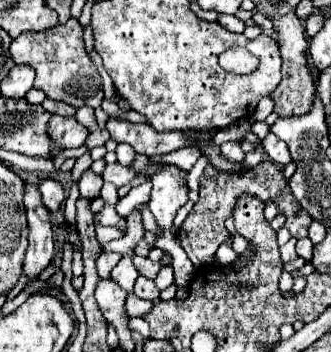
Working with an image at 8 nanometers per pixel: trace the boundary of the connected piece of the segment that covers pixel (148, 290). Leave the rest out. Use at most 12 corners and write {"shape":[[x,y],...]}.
{"shape":[[141,275],[135,283],[135,295],[153,301],[159,289]]}

